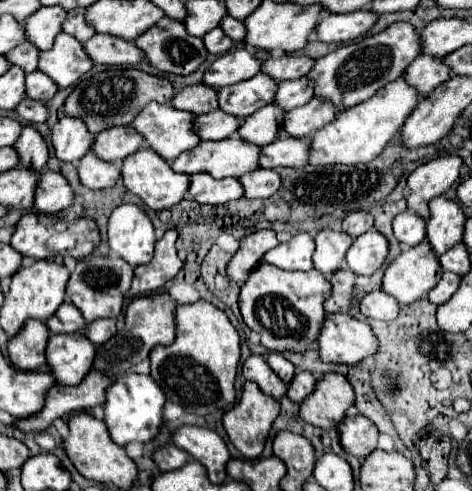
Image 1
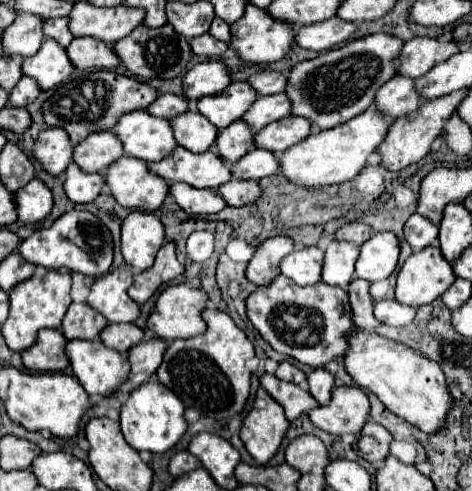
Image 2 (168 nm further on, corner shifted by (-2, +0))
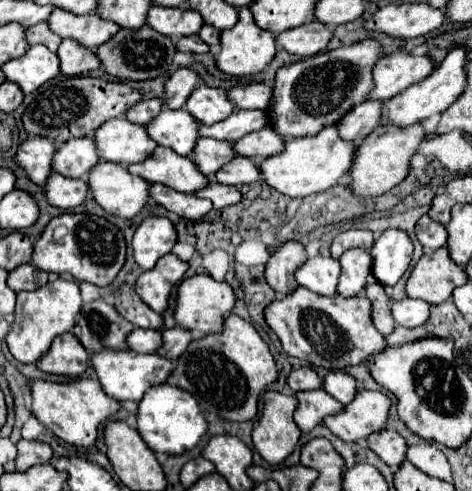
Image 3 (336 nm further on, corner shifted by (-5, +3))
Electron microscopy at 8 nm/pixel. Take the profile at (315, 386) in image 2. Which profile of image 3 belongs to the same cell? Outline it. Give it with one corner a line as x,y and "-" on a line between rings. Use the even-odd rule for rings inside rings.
330,371
324,377
324,391
328,391
334,399
338,399
340,403
350,403
354,393
356,393
356,381
342,371

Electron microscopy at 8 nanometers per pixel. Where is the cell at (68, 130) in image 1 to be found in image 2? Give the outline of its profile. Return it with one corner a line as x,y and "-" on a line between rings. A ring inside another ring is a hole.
45,128
39,132
39,138
33,144
33,158
41,162
47,174
63,174
71,156
73,144
69,144
69,136
65,136
65,132
59,132
57,128

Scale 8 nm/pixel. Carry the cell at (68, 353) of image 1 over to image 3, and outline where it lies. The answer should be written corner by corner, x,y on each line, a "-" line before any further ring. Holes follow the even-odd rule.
102,349
100,353
90,353
90,355
92,355
92,367
98,375
98,381
104,389
104,393
110,395
116,401
128,401
128,399
130,401
140,401
148,387
166,383
168,375
172,373
172,367
174,367
174,363
164,359
164,357
140,355
140,353
134,353
130,349
126,349
126,351

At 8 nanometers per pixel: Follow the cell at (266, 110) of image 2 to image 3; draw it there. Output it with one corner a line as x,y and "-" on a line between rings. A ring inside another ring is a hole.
240,109
220,123
214,123
210,127
204,125
204,129
200,129
200,135
214,137
214,139
226,139
226,141
238,141
240,137
252,131
258,131
266,125
268,125
266,109

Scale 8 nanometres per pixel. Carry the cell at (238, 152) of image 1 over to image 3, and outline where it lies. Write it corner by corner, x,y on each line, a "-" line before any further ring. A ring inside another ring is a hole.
164,147
154,149
148,159
128,165
128,171
140,175
148,183
164,183
182,193
196,193
204,185
210,185
210,179
196,169
196,163
190,157
180,157

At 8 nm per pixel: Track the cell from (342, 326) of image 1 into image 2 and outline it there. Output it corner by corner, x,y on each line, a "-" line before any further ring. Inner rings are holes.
351,332
349,334
349,352
345,354
345,368
353,380
379,396
379,400
399,418
419,428
425,434
439,432
445,422
449,408
453,406
453,396
449,394
445,374
435,360
413,352
401,342
381,338
375,332

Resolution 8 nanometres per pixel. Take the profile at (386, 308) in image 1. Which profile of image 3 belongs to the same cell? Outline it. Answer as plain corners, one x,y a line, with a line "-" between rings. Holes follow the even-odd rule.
402,299
392,303
392,317
398,325
404,327
418,327
424,325
428,319
430,305
420,299

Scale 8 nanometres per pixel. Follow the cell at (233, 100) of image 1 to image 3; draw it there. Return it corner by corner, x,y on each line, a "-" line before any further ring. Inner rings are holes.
200,85
194,89
194,93
188,97
186,109
204,125
212,125
218,121
224,121
224,117
230,117
236,107
232,101
228,101
228,95
224,89
214,89

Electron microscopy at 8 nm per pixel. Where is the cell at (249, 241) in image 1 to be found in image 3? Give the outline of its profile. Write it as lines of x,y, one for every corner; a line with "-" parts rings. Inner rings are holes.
298,241
282,243
266,263
266,281
276,291
276,295
286,295
298,283
294,279
294,271
306,261
304,245

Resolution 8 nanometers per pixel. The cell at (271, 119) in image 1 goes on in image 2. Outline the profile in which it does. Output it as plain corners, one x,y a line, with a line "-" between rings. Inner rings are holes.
237,120
229,128
223,128
217,134
215,148
221,160
225,160
227,164
233,164
253,148
253,132
249,132
249,128
245,128
245,124

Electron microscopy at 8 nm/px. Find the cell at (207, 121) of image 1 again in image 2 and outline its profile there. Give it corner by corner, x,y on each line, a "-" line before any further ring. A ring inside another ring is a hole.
183,112
171,120
175,142
195,154
205,152
213,146
213,136
217,136
217,128
205,120
199,112

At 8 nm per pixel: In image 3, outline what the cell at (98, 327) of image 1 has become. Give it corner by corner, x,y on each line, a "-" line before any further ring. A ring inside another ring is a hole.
136,327
128,335
128,347
136,353
154,353
162,345
162,333
154,329

